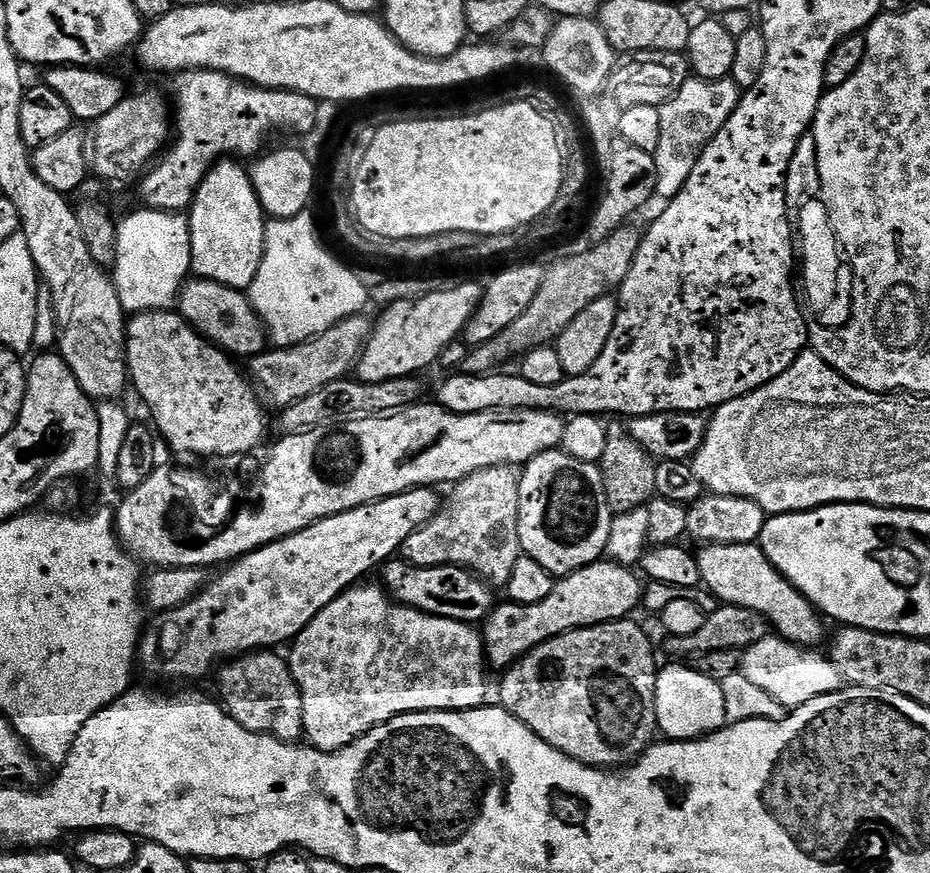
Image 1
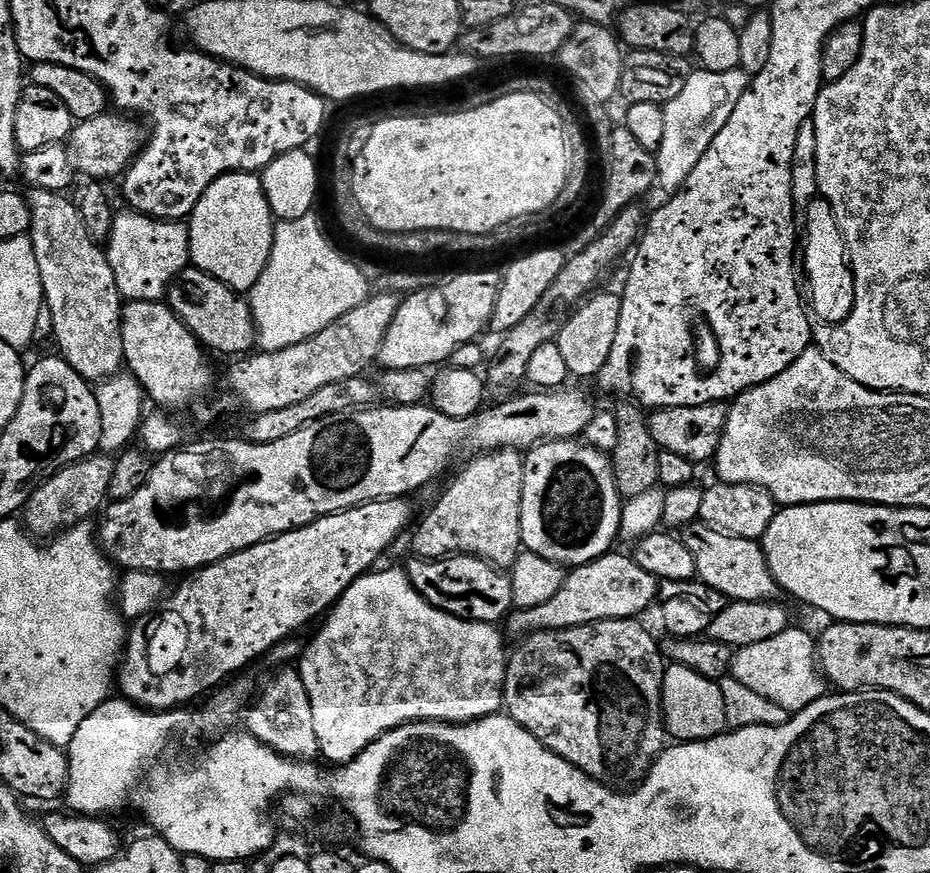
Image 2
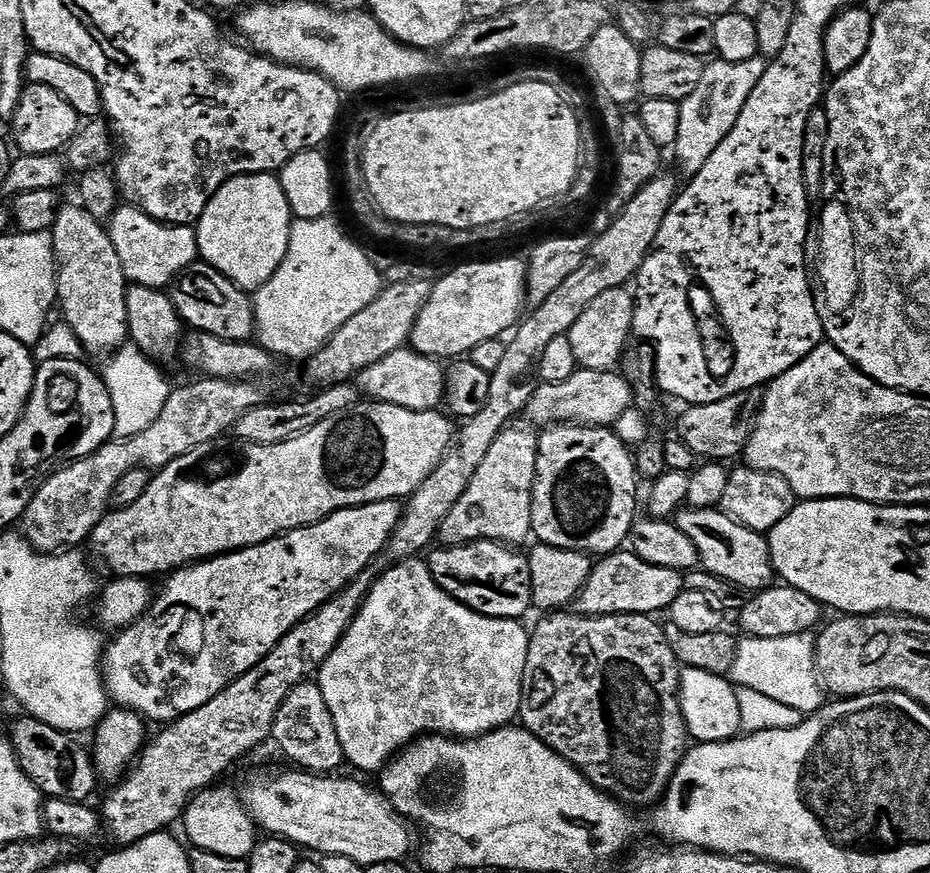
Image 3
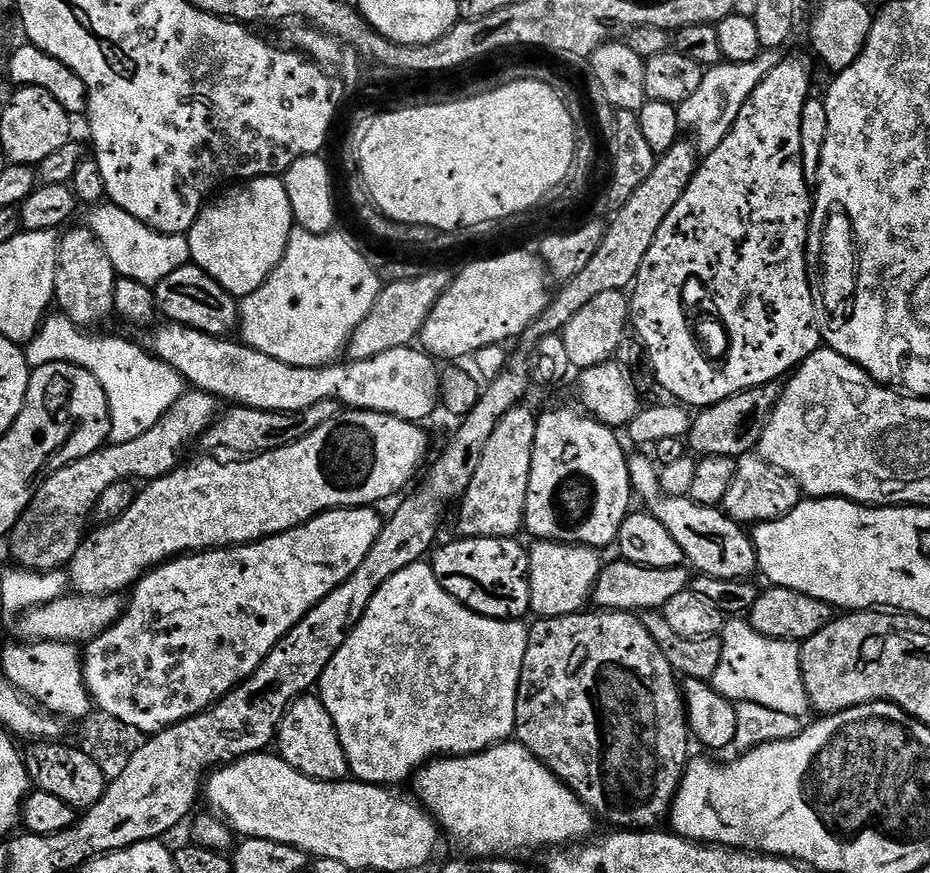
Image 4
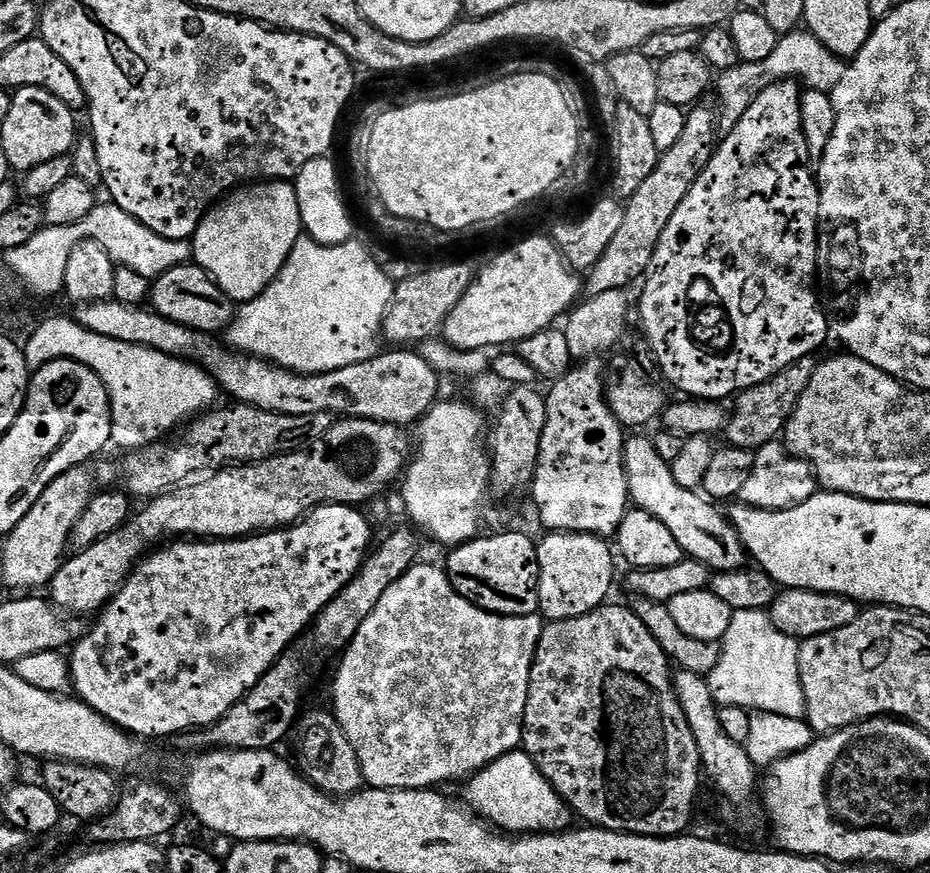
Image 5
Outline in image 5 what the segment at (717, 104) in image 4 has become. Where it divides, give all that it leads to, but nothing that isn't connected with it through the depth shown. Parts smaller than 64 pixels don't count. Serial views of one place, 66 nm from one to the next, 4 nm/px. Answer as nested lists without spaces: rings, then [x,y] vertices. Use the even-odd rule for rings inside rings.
[[[807,30],[788,32],[773,43],[771,50],[762,61],[752,63],[741,62],[736,67],[719,73],[714,84],[714,92],[720,95],[718,103],[718,128],[727,134],[734,130],[734,126],[742,118],[742,114],[771,84],[778,84],[781,80],[795,80],[805,89],[813,92],[831,93],[833,88],[842,82],[845,61],[835,56]]]

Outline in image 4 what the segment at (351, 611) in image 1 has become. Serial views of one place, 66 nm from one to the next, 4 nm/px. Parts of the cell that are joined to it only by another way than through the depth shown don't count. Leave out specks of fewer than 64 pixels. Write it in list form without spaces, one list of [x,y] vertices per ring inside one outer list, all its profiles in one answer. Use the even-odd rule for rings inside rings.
[[[421,562],[419,564],[411,564],[406,566],[406,570],[398,570],[398,574],[394,574],[394,578],[386,578],[386,582],[382,582],[382,586],[378,590],[378,594],[374,594],[374,598],[370,598],[370,606],[366,606],[366,614],[362,614],[362,618],[358,622],[358,626],[354,626],[354,630],[346,638],[346,642],[342,642],[342,646],[338,650],[338,654],[334,654],[334,658],[330,658],[330,662],[326,666],[326,670],[322,674],[318,685],[318,693],[320,692],[320,700],[324,703],[324,708],[328,711],[331,727],[335,729],[335,737],[340,740],[340,748],[345,751],[348,758],[348,766],[351,775],[359,780],[361,784],[378,784],[381,786],[396,786],[392,784],[400,784],[411,781],[416,773],[433,758],[447,758],[449,756],[473,756],[475,752],[485,752],[486,749],[492,748],[495,744],[505,743],[516,731],[516,699],[518,698],[518,690],[520,689],[520,679],[522,678],[522,666],[526,658],[526,646],[528,645],[528,633],[530,631],[527,623],[518,620],[491,620],[485,616],[480,616],[477,612],[472,612],[468,608],[462,607],[459,602],[440,584],[440,577],[437,576],[435,567],[431,563]]]

